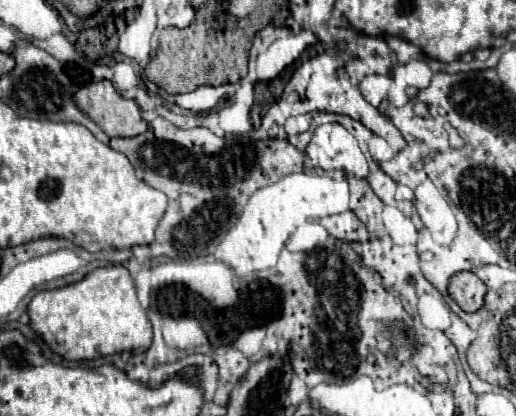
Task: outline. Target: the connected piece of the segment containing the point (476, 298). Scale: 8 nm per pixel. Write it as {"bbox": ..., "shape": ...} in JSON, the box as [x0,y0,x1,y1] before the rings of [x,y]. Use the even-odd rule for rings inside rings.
{"bbox":[449,272,487,312],"shape":[[[457,272],[449,280],[449,294],[465,312],[477,312],[483,306],[487,288],[473,272]]]}

